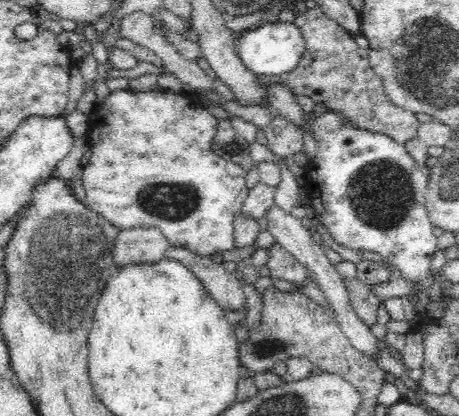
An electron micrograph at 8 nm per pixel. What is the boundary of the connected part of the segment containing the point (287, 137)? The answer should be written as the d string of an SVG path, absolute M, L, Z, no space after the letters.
M275 116L264 131L266 147L278 158L291 161L297 152L303 152L303 131L286 118Z

